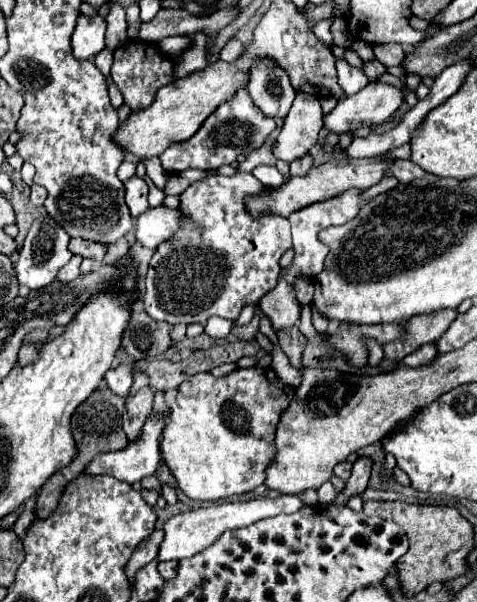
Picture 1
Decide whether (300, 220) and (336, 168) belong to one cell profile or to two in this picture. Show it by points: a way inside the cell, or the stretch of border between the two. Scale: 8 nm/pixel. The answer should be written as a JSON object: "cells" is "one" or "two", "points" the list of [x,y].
{"cells":"two","points":[[289,218],[289,215],[292,215],[295,211],[300,211],[313,203],[320,203],[321,201],[345,194],[345,191],[349,189],[356,189]]}

